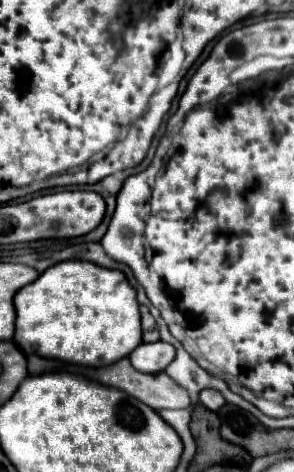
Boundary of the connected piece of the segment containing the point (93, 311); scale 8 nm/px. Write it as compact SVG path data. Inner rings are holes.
M62 261L46 269L34 283L22 287L14 295L16 335L14 343L24 355L38 355L52 361L74 363L84 367L112 365L120 357L128 357L142 343L140 311L136 291L128 285L120 271L104 269L88 261Z

